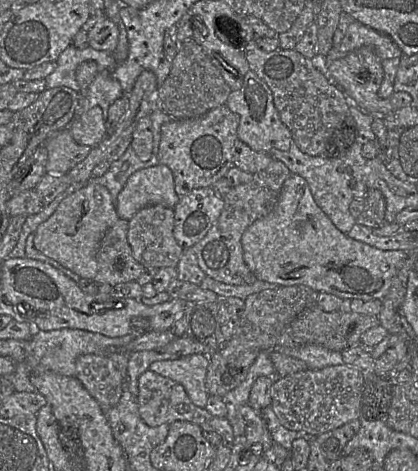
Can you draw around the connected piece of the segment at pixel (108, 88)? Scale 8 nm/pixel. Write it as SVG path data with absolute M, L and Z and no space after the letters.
M108 71L98 73L86 92L79 92L77 114L83 113L95 106L102 109L104 121L108 117L109 106L123 96L121 84Z

